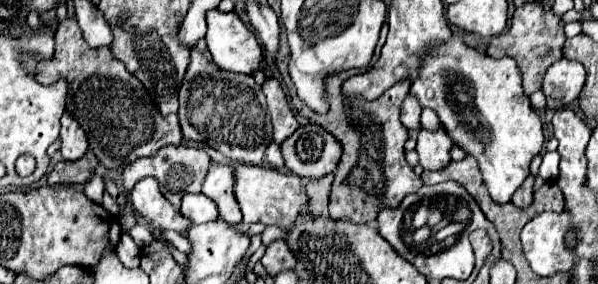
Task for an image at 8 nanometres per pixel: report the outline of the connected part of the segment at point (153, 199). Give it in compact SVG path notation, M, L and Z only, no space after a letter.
M141 179L135 185L135 191L129 197L135 205L135 211L153 227L153 229L173 229L181 233L183 237L187 235L191 221L185 219L181 213L177 213L171 203L161 195L159 185L155 179Z

